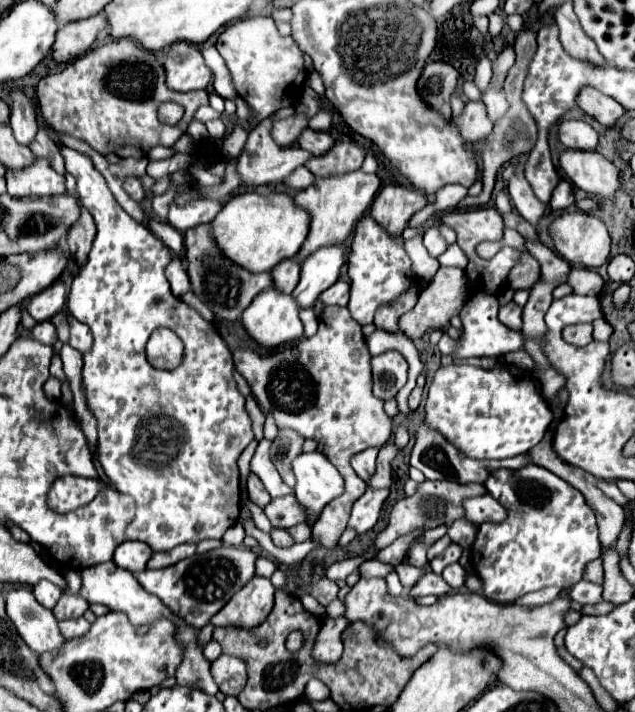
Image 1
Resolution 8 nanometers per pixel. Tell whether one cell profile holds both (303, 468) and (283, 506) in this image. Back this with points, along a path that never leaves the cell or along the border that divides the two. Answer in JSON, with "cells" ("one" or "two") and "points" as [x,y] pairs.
{"cells":"two","points":[[294,494],[294,496],[297,498],[297,501],[304,507],[304,510],[306,511],[306,521]]}

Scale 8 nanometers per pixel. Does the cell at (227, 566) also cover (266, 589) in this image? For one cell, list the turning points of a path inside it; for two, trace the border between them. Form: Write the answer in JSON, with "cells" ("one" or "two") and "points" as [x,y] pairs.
{"cells":"two","points":[[211,622],[211,619],[227,605],[231,597],[234,597],[235,593],[238,593],[256,575]]}

